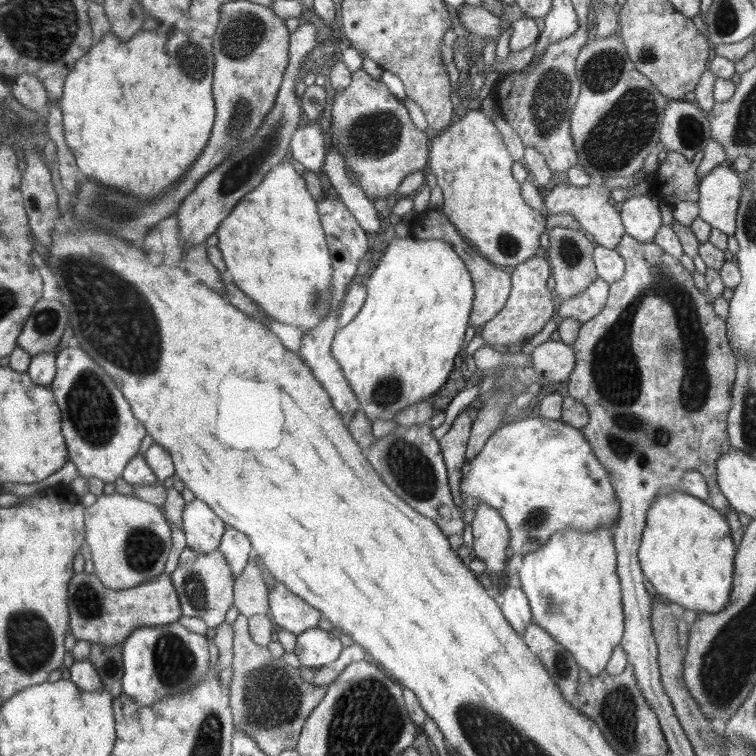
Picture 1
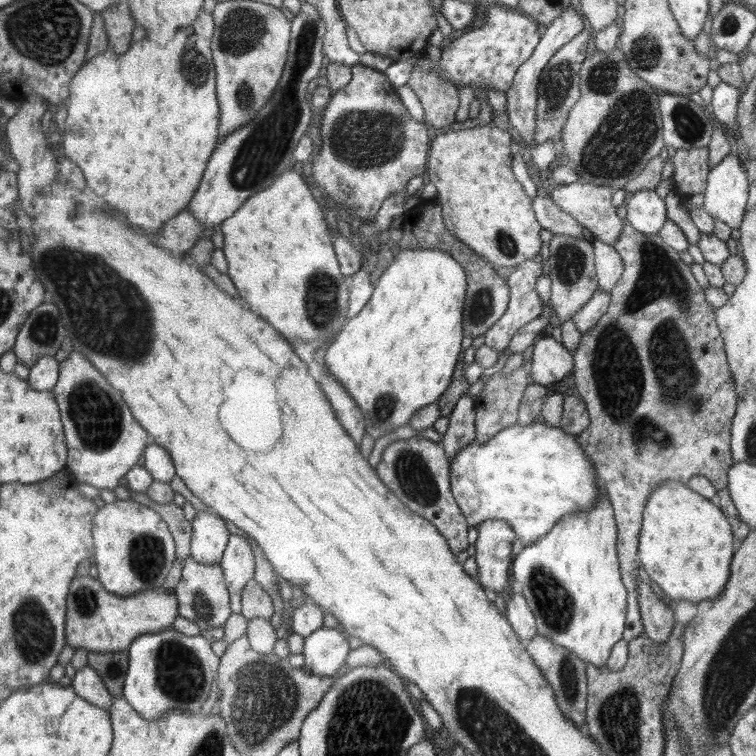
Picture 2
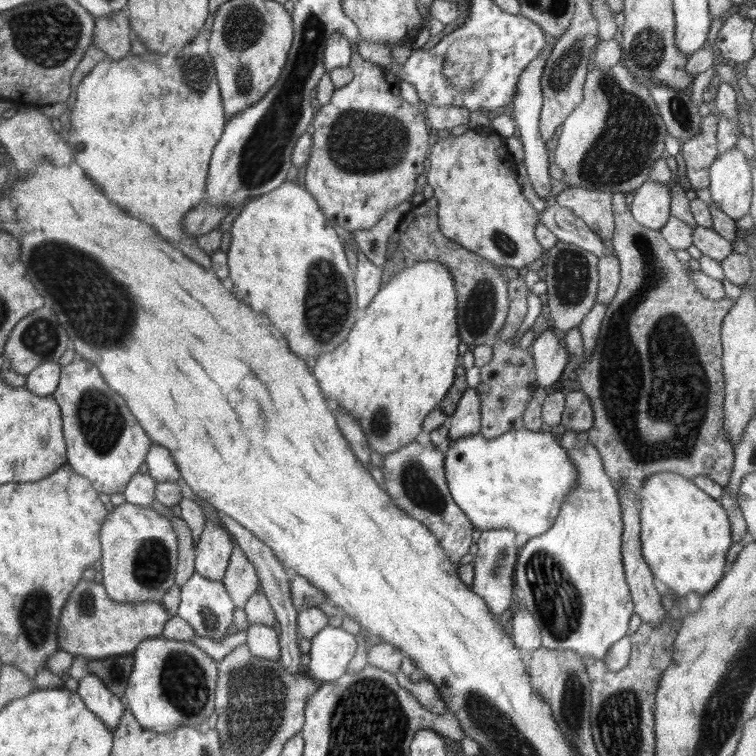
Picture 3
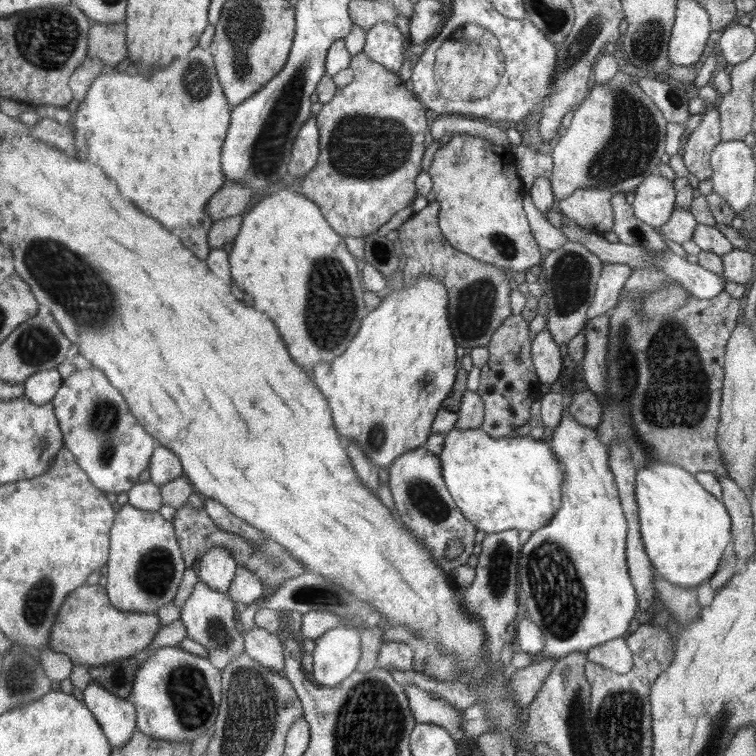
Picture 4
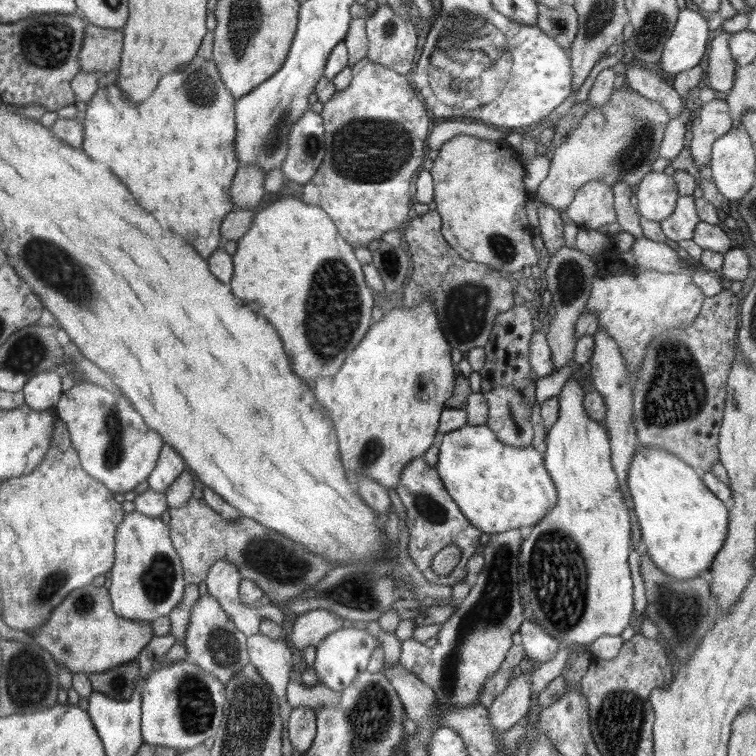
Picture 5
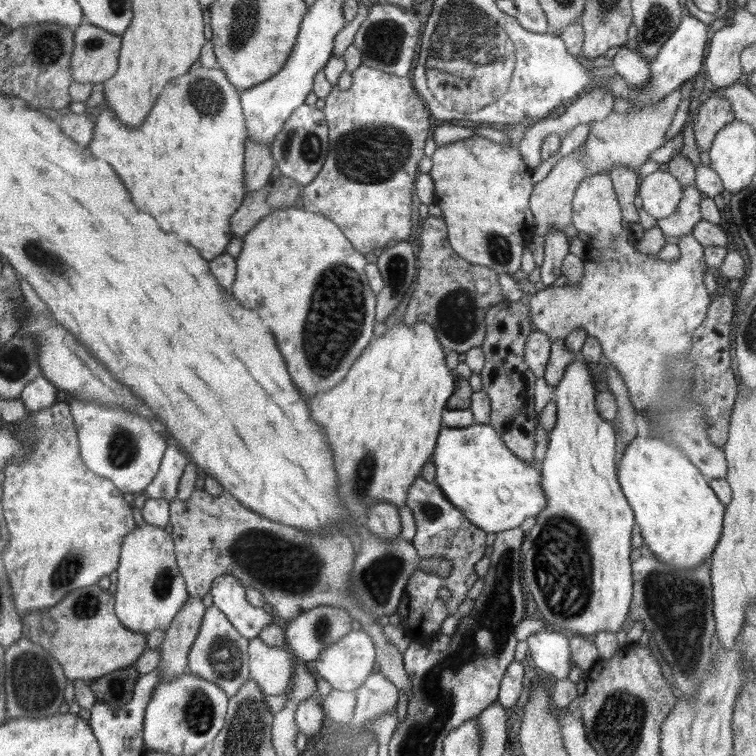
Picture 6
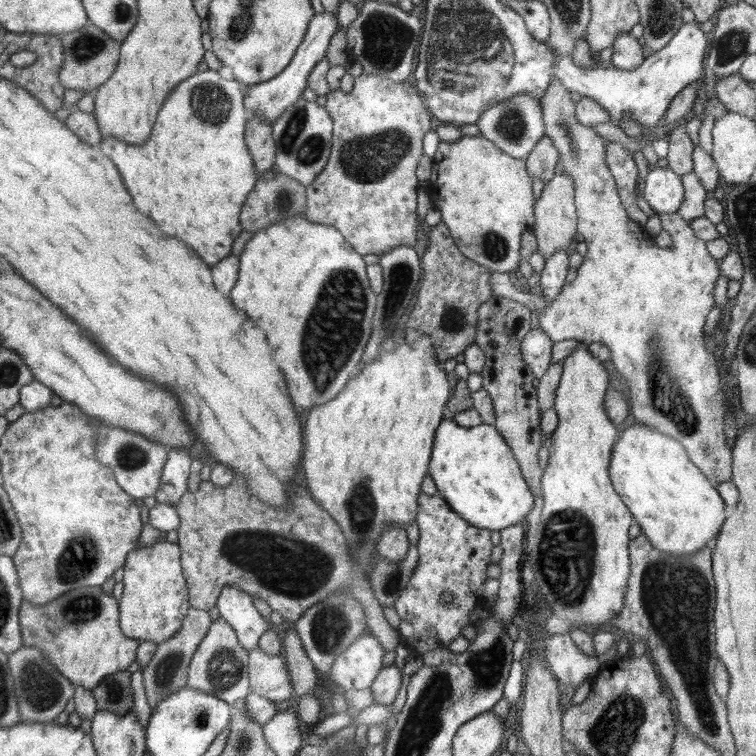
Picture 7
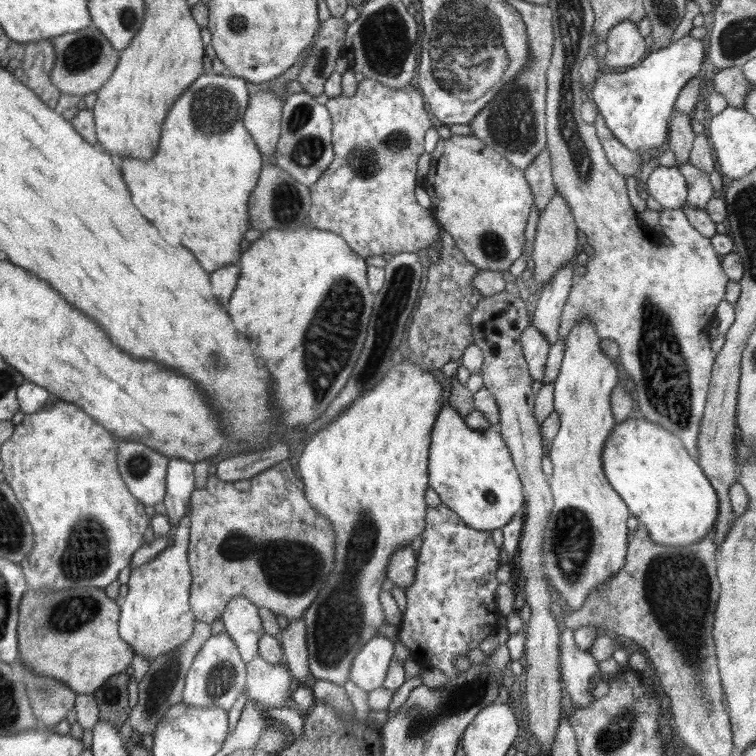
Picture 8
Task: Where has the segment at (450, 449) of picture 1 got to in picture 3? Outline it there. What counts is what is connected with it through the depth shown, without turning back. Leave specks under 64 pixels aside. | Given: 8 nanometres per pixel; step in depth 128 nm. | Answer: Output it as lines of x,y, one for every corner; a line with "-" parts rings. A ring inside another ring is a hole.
468,387
458,401
454,413
448,417
449,441
456,441
468,436
478,435
481,430
481,400
475,388

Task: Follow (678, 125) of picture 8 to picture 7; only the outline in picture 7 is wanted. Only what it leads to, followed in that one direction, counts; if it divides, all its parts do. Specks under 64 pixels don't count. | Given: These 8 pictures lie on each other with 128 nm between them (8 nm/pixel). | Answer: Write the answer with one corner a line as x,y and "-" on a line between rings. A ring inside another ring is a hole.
682,125
674,129
669,137
669,149
667,153
668,169
676,172
678,176
684,176
691,172
693,168
693,142
686,132
686,125

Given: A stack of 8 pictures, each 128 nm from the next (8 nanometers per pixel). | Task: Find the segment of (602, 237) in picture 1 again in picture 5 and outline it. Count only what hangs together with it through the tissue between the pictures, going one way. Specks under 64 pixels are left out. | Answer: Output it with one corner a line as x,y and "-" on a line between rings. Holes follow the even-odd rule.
590,181
580,187
573,201
566,207
564,217
580,229
597,229
617,222
613,187
599,181

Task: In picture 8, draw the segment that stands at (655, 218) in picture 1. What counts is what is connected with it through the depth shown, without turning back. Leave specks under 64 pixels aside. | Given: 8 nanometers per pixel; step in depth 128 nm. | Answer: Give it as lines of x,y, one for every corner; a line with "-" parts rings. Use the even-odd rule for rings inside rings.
658,165
650,173
646,186
649,195
663,209
680,209
687,199
688,186
679,168

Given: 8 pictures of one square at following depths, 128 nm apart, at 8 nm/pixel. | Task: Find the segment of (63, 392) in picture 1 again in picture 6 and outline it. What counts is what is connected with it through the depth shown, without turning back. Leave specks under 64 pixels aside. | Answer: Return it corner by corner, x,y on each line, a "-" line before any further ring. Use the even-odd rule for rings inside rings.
67,400
72,412
72,423
78,435
80,456
86,468
110,480
120,492
143,492
152,482
168,444
158,432
152,430
149,417
122,409
120,405
106,407
96,401

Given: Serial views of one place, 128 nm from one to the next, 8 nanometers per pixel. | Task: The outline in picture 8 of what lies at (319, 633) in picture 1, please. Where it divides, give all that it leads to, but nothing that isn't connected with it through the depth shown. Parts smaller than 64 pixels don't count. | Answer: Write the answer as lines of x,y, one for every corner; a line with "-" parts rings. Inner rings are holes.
382,634
372,637
352,659
348,673
350,682
354,682
358,688
366,692
382,687
393,656
392,640

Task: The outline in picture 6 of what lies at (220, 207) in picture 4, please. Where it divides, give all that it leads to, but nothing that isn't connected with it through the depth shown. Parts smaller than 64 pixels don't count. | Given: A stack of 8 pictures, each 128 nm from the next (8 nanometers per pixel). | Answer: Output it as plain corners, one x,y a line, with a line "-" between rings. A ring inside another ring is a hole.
247,140
245,142
244,151
244,190
246,193
254,192
254,190
260,190
264,188
266,184
272,179
272,166
275,161
272,158
271,148
264,146
264,144
258,144
256,140

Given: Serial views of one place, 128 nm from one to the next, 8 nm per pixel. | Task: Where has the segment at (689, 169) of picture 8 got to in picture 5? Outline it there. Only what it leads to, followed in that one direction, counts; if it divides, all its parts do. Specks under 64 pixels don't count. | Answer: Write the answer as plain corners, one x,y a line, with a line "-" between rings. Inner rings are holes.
679,196
672,214
659,223
667,238
677,243
679,240
690,240
700,221
694,196

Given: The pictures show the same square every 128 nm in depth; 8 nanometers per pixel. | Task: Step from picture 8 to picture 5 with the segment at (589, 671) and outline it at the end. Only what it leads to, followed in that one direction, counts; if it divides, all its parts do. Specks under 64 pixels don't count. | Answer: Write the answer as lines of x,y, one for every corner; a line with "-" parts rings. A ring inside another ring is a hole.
524,620
518,630
525,655
534,664
550,661
556,655
556,649
562,645
556,638
546,634
544,629
532,620

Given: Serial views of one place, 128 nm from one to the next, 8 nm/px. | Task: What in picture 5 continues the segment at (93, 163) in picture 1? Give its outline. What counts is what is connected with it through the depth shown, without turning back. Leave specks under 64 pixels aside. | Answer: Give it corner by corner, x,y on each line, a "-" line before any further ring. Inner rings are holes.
196,55
188,66
183,65
160,78
150,96
140,103
130,101
116,85
108,84
87,102
84,142
81,150
92,160
104,162
132,192
136,202
148,210
162,228
170,228
184,236
202,258
208,258
224,243
220,236
222,219
232,210
230,185
239,167
236,158
236,101
228,93
212,59

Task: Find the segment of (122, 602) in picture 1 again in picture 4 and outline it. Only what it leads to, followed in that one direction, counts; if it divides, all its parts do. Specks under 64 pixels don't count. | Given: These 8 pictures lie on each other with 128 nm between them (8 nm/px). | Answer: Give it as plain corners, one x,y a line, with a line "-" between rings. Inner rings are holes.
98,583
84,584
73,591
65,600
54,622
51,636
60,642
48,642
48,647
70,657
73,665
100,666
116,659
142,657
159,631
157,613
120,611
112,606
107,590

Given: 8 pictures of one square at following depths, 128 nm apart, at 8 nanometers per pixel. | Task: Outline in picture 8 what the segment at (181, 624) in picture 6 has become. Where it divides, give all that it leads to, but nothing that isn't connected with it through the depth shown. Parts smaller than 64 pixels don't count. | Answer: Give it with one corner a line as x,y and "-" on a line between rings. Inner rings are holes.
195,618
194,631
188,641
184,641
174,651
158,655
158,658
152,660
146,676
138,683
138,702
129,710
130,730
138,731
140,736
146,733
154,734
154,729
160,723
160,719
164,718
164,713
168,713
172,705
183,700
183,688
188,669
192,666
196,653
210,636
212,636
211,625

